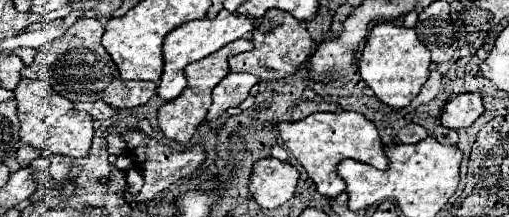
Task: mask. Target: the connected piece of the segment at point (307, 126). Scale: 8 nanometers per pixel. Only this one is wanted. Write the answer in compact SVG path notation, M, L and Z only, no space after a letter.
M318 112L298 122L280 122L278 132L286 148L314 180L316 190L326 198L336 198L344 190L344 182L338 174L338 164L344 158L356 158L378 170L388 170L390 166L378 136L378 128L360 112Z

